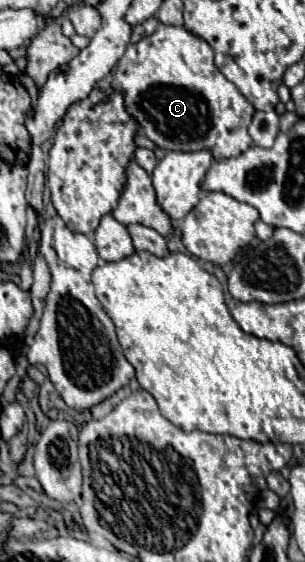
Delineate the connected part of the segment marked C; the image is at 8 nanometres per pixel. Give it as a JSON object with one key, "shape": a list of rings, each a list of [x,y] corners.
{"shape":[[[159,25],[159,29],[153,35],[143,37],[139,43],[131,43],[127,47],[125,55],[119,59],[117,69],[113,73],[111,89],[125,89],[125,109],[137,121],[139,135],[145,135],[165,151],[211,151],[211,155],[217,161],[237,157],[253,145],[253,139],[247,129],[251,125],[255,109],[241,95],[241,91],[215,67],[213,55],[215,53],[205,39],[189,33],[183,27],[167,25]]]}

